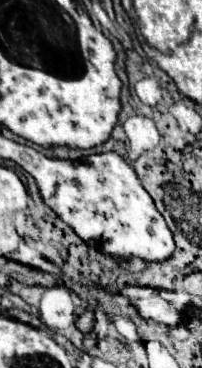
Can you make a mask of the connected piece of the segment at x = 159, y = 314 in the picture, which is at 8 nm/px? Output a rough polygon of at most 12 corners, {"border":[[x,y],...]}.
{"border":[[160,297],[136,299],[142,317],[178,325],[184,313],[170,309]]}

